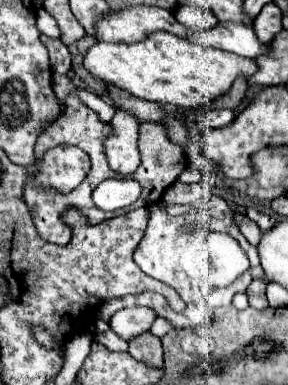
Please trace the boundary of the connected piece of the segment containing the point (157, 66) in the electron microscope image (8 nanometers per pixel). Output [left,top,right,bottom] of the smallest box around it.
[82,32,256,108]

